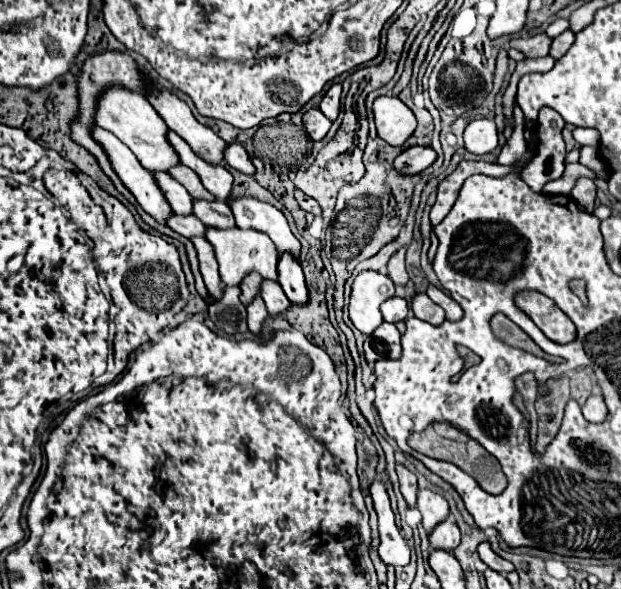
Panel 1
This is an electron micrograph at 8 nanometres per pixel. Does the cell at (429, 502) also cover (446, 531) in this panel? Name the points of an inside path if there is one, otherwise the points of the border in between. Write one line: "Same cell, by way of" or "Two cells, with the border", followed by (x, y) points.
Two cells, with the border (429, 534), (432, 533), (432, 531), (434, 531), (434, 529), (440, 523), (442, 523), (442, 521), (445, 521), (447, 518), (452, 517)

